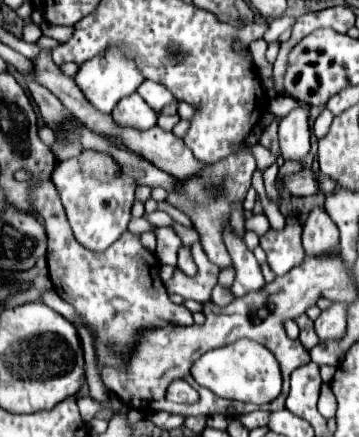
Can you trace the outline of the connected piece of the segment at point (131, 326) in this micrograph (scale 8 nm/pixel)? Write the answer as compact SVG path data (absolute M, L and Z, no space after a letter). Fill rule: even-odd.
M18 170L16 180L32 182L32 208L42 218L48 230L48 268L52 284L60 298L70 302L84 322L92 328L96 336L96 352L100 364L110 364L122 368L126 362L126 354L130 354L136 334L142 328L152 326L190 326L193 316L186 306L178 306L168 298L168 292L160 280L160 260L154 252L150 252L140 242L140 234L124 232L108 250L96 254L84 250L80 242L76 242L72 228L66 220L64 206L60 202L58 190L50 180L40 180L32 176L28 170Z

